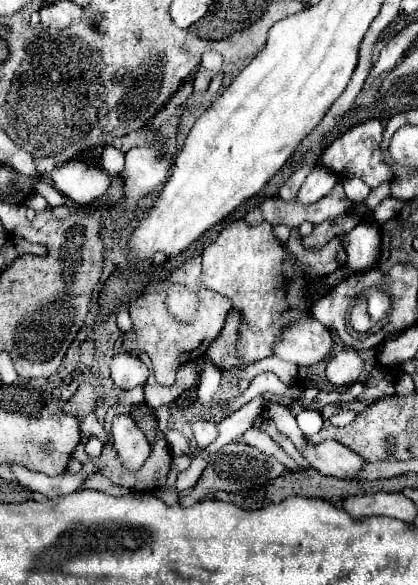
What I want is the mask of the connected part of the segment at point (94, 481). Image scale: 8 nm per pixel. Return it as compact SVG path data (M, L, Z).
M95 473L89 476L84 483L84 489L96 489L102 493L110 493L110 495L126 495L130 491L124 491L124 487L118 487L114 483L110 483L102 473Z

